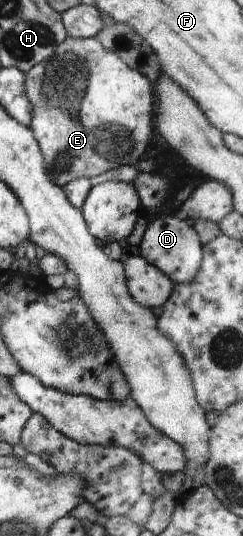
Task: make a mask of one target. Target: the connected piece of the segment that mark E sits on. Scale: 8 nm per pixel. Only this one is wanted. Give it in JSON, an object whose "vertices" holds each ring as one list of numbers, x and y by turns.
{"vertices":[[96,38,66,39,55,52,25,73,25,92,30,102,29,128,32,130,50,179,60,187,80,178,90,179,122,166,136,166,152,137,152,115,156,115,154,84,128,67]]}

